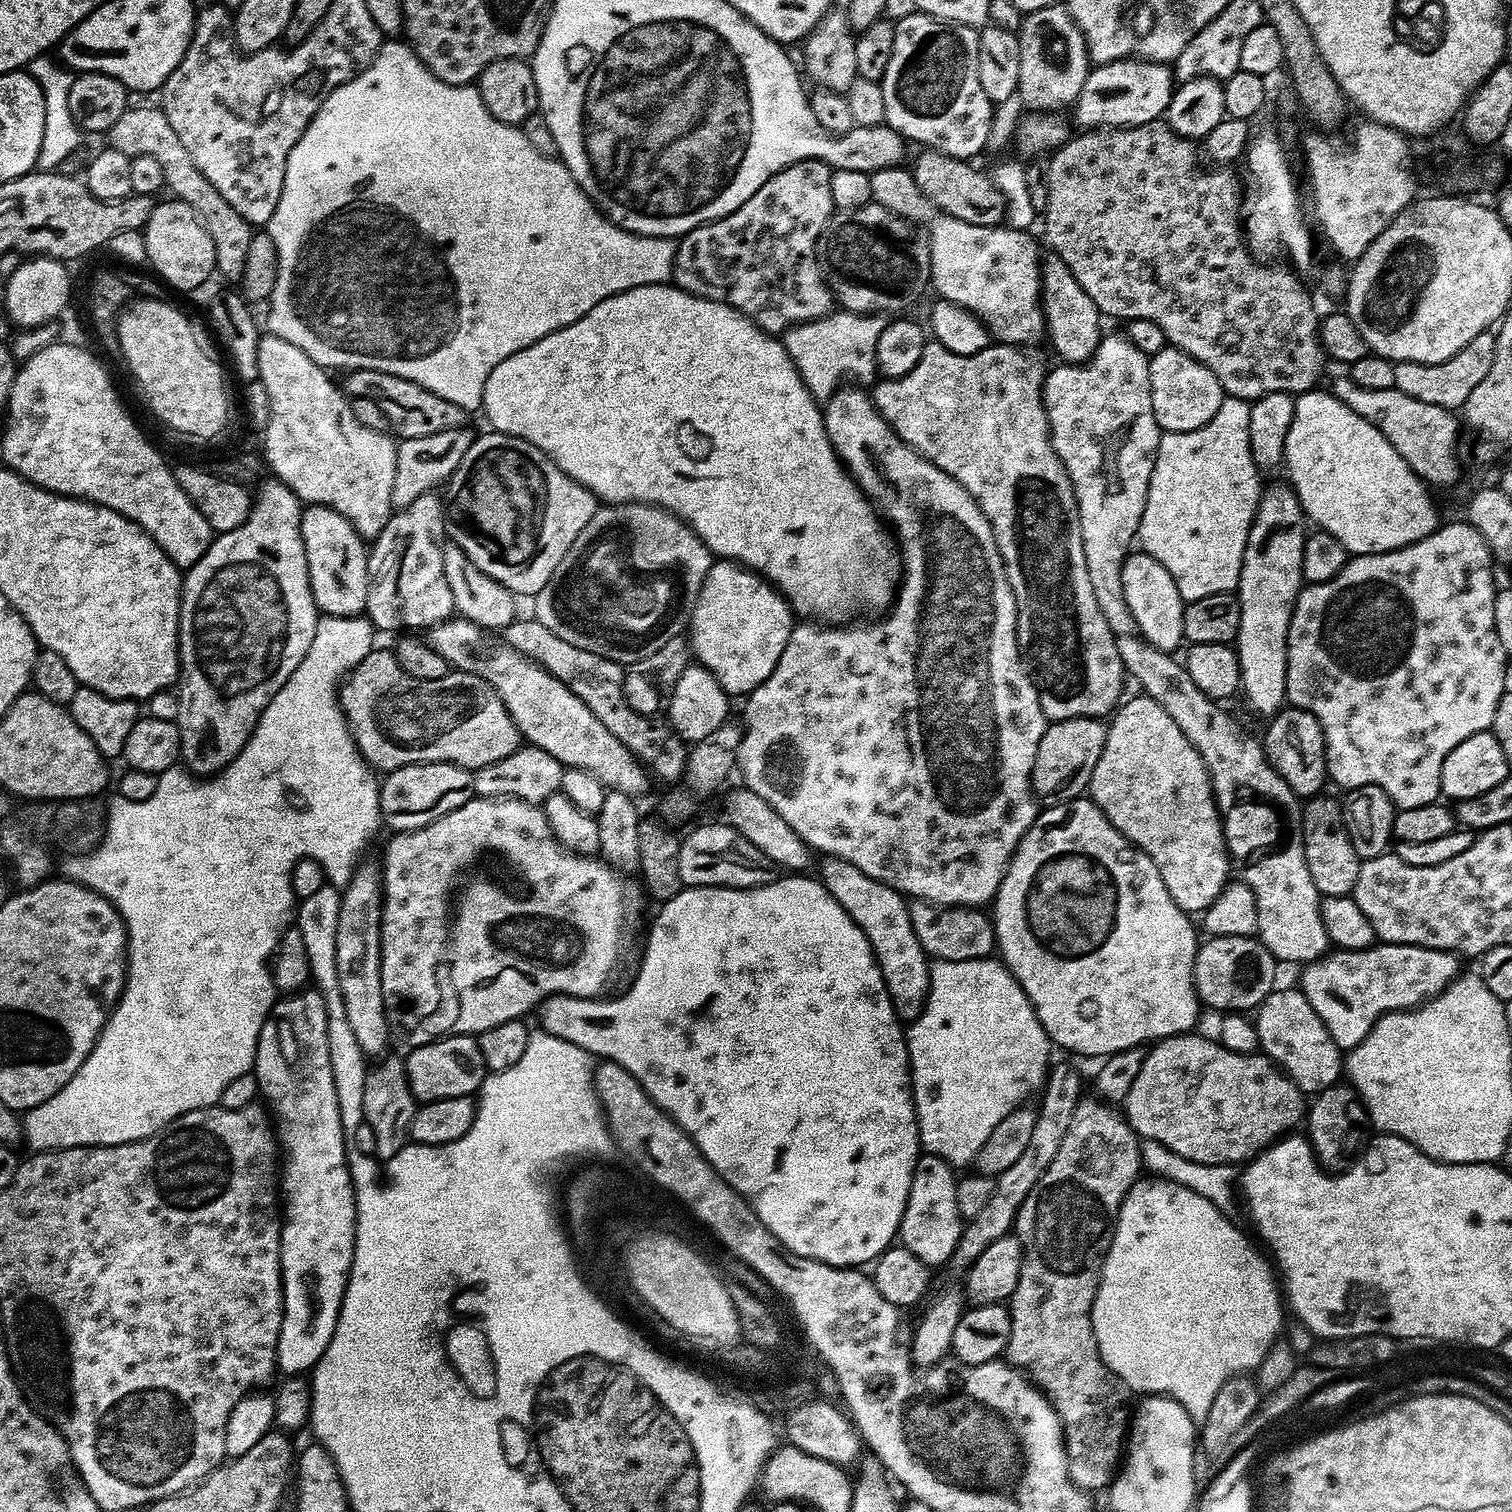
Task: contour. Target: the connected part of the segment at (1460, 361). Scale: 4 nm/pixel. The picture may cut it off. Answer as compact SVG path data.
M1489 330L1478 334L1454 358L1446 358L1446 362L1437 364L1419 364L1418 362L1399 361L1394 370L1394 382L1402 394L1410 394L1410 398L1418 398L1418 402L1430 402L1430 406L1442 406L1449 410L1460 410L1467 398L1474 391L1474 386L1482 382L1482 378L1490 371L1496 357L1496 332Z

